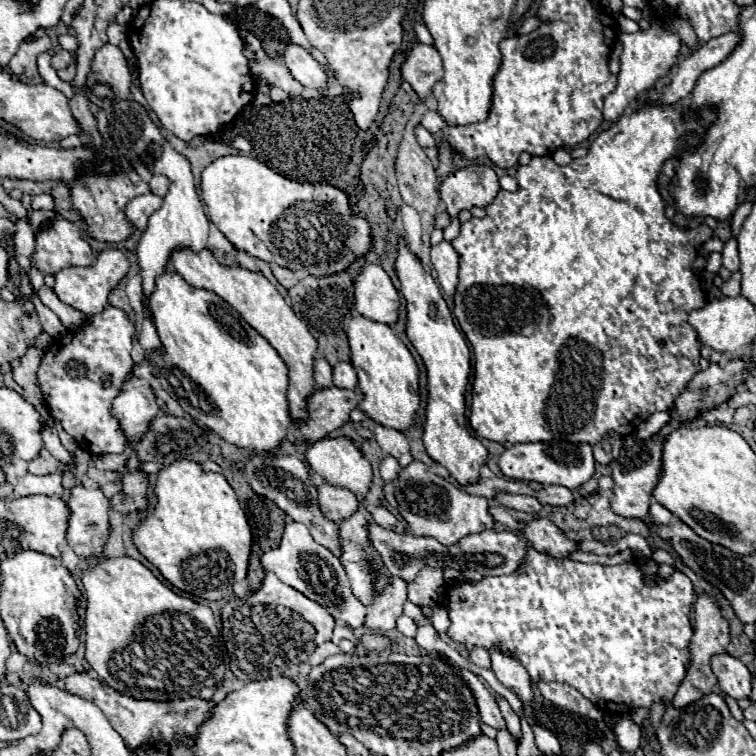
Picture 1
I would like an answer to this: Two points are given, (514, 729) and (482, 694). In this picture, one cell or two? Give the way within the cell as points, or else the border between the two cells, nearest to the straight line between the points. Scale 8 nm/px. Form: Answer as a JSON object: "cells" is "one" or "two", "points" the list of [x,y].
{"cells":"two","points":[[497,699],[498,706],[500,707],[502,716],[504,717],[506,723],[506,728]]}

